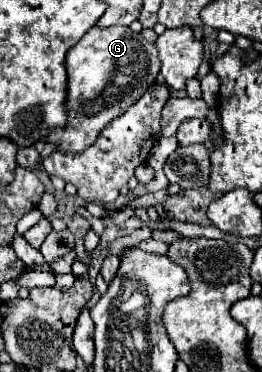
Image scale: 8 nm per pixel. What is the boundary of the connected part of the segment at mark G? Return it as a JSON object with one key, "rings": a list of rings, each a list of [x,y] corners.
{"rings":[[[93,26],[69,52],[67,52],[67,110],[69,122],[65,130],[51,130],[47,142],[59,146],[59,152],[83,152],[99,136],[99,130],[113,118],[133,106],[147,86],[159,74],[159,58],[155,44],[143,40],[129,26]]]}

